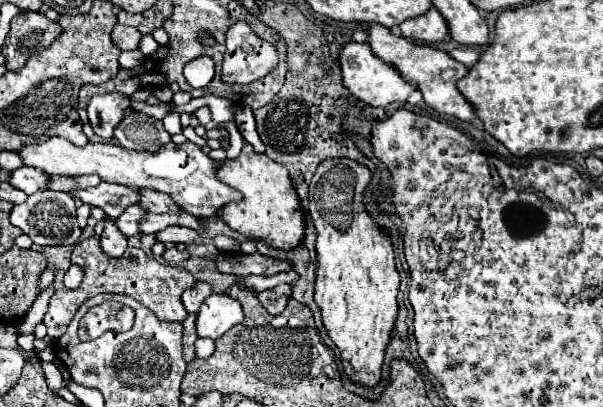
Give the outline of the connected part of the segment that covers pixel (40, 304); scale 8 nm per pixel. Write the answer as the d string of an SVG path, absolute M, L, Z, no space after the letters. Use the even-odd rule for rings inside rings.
M51 284L45 292L41 292L41 294L35 298L35 302L31 304L31 308L29 308L29 312L27 312L27 316L25 316L25 322L17 328L21 334L33 332L35 324L39 324L39 322L43 320L43 316L45 316L45 312L47 312L47 302L49 302L51 294L53 294L53 284Z

